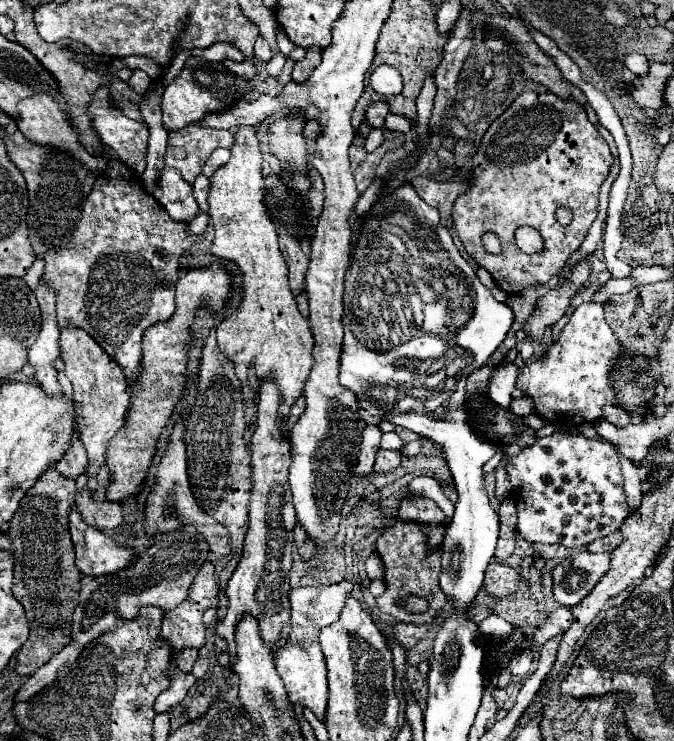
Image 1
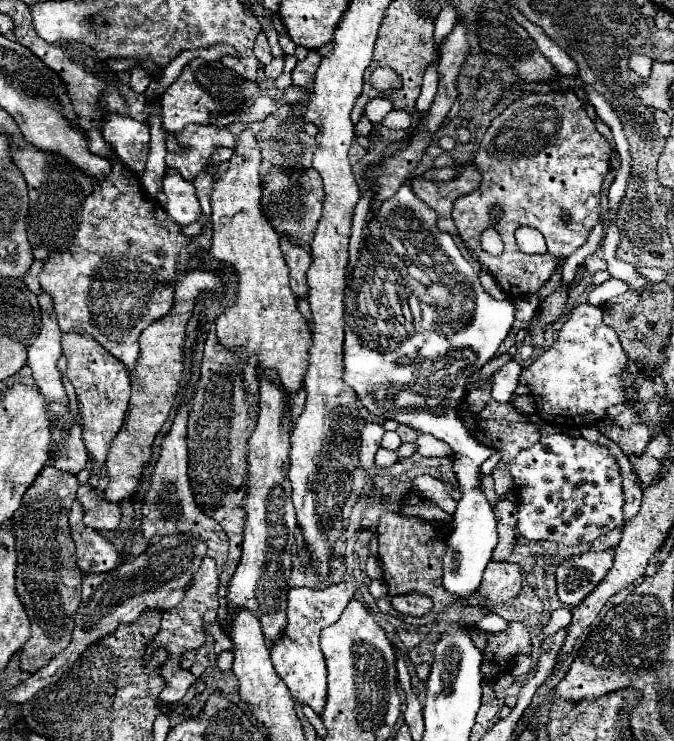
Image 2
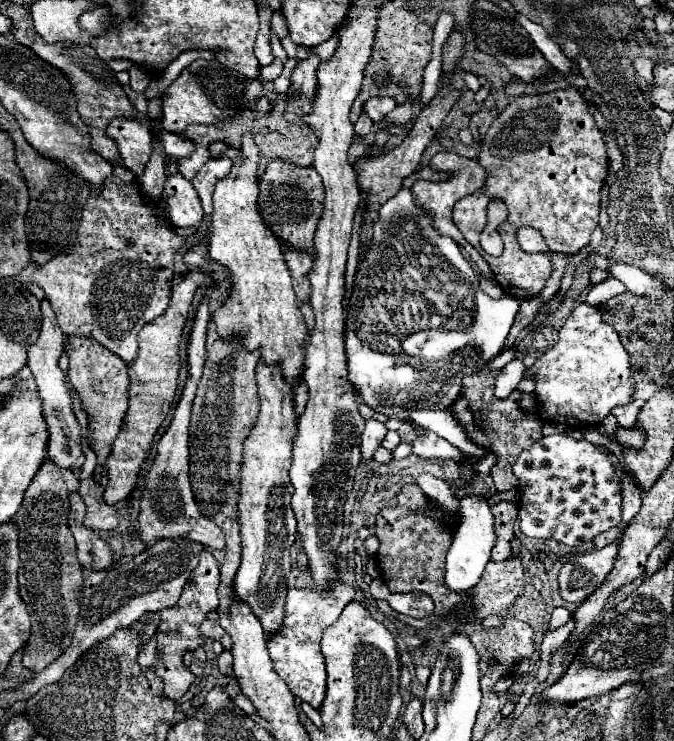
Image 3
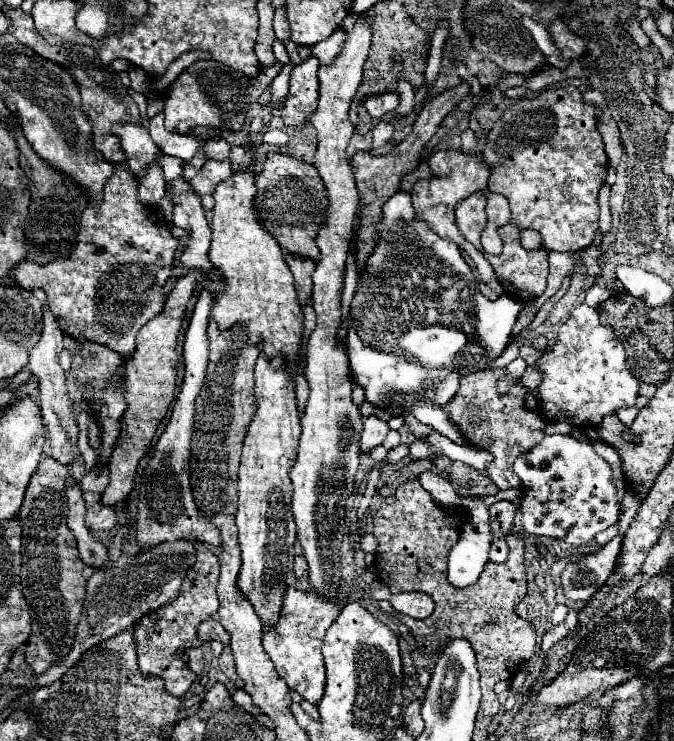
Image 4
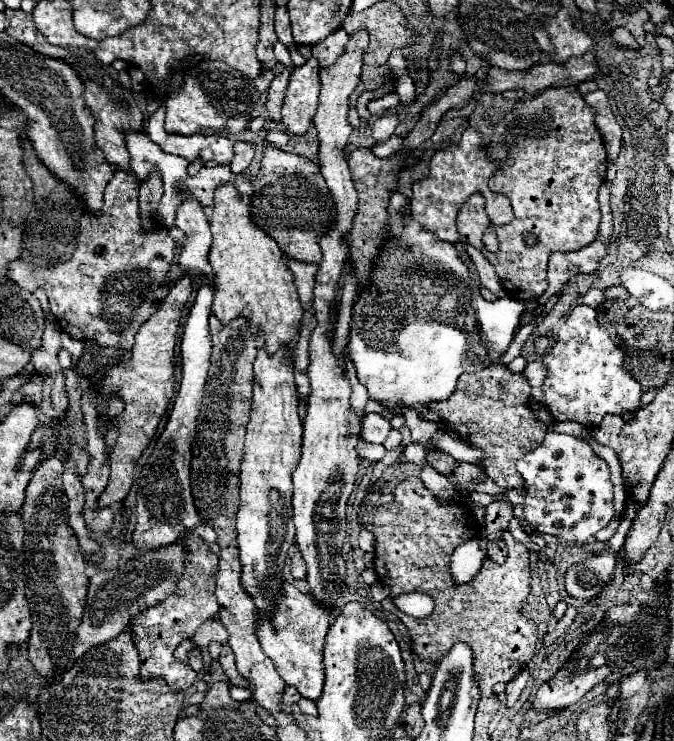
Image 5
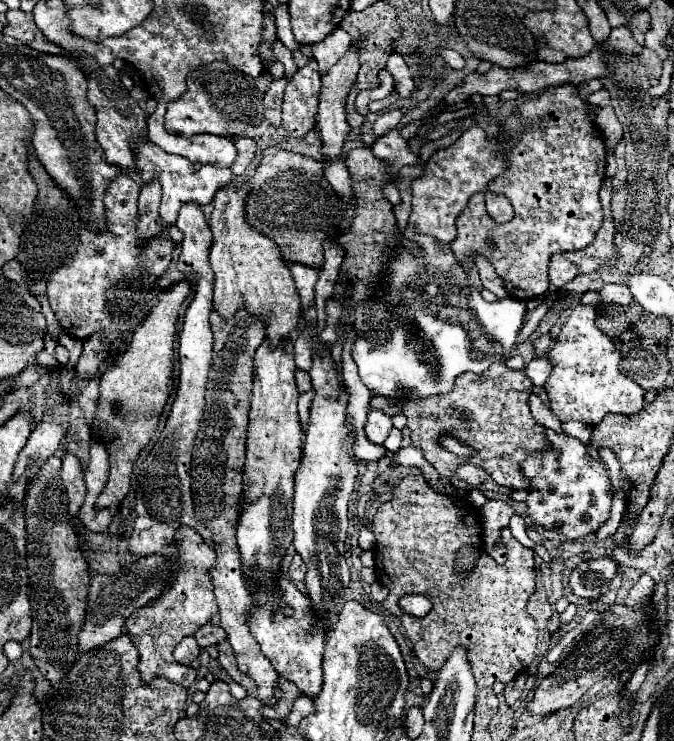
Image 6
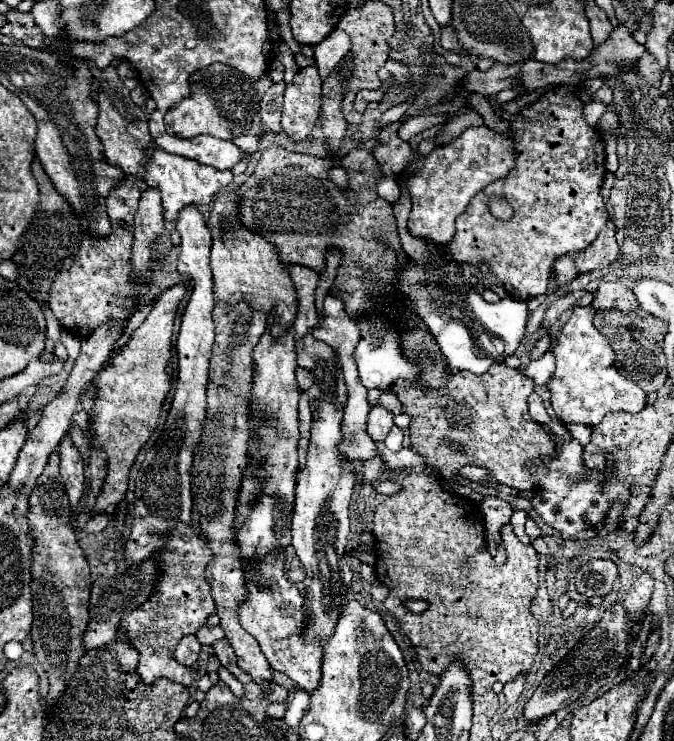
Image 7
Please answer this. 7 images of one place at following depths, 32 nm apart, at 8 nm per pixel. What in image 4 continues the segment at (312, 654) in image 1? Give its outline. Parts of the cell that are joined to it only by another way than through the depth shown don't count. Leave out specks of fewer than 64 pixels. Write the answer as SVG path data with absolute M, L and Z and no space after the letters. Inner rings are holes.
M288 588L284 596L282 616L276 624L276 632L272 628L264 630L264 648L268 656L272 658L276 672L280 678L290 686L290 690L296 690L304 700L318 706L324 696L324 660L322 660L322 638L326 628L338 618L344 602L348 600L348 592L342 588L338 596L326 598L319 596L316 592L305 592Z

